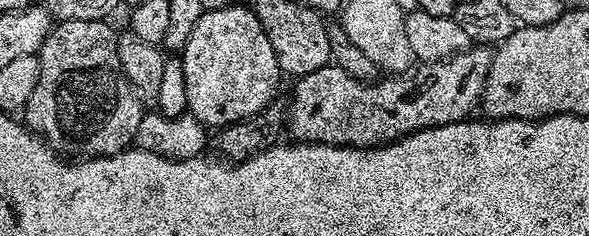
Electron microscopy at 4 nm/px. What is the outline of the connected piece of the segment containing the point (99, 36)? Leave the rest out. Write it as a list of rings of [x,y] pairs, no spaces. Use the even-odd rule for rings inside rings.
[[[104,19],[60,21],[53,24],[40,48],[38,83],[34,83],[34,93],[24,104],[22,121],[37,137],[43,137],[61,154],[76,153],[72,155],[80,159],[109,157],[129,148],[136,140],[138,123],[143,119],[146,109],[145,106],[140,106],[140,101],[136,98],[137,90],[132,82],[120,71],[116,50],[118,33],[108,23]]]

